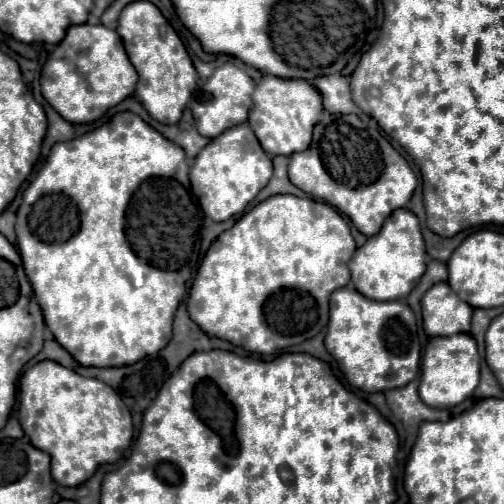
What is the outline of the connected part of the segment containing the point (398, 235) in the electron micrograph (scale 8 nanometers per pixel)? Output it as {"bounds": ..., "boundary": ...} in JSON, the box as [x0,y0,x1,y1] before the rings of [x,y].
{"bounds":[349,208,427,300],"boundary":[[[399,208],[383,222],[383,228],[377,236],[367,238],[367,242],[357,248],[355,256],[349,262],[351,282],[355,288],[359,288],[359,292],[363,292],[363,296],[371,300],[405,298],[427,268],[425,256],[425,242],[417,216],[407,208]]]}

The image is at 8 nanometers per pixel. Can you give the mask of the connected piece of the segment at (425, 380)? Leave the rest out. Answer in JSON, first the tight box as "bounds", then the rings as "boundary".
{"bounds":[419,334,479,408],"boundary":[[[471,334],[435,336],[427,342],[421,362],[421,384],[419,396],[427,406],[449,408],[461,404],[473,394],[479,384],[479,352],[477,342]]]}

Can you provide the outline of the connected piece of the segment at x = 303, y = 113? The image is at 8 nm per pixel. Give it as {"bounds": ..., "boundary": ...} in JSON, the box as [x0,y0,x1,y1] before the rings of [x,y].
{"bounds":[249,74,323,156],"boundary":[[[265,74],[261,78],[261,82],[255,86],[253,92],[253,108],[249,112],[249,126],[255,132],[255,136],[259,138],[259,142],[263,144],[263,150],[271,156],[283,154],[283,156],[291,156],[293,152],[301,152],[307,148],[307,144],[311,142],[311,132],[313,126],[319,122],[319,116],[323,112],[323,102],[319,96],[319,90],[309,84],[307,80],[295,80],[295,78],[277,78],[277,76],[269,76]]]}

